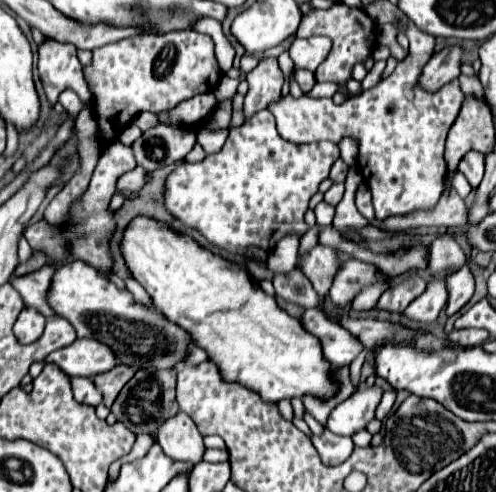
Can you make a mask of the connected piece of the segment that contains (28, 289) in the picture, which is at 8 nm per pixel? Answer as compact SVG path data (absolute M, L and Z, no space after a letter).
M45 264L41 270L37 270L33 274L11 280L11 284L23 296L25 306L35 306L45 318L55 316L55 310L47 302L47 292L51 288L53 274L55 274L55 268L51 264Z

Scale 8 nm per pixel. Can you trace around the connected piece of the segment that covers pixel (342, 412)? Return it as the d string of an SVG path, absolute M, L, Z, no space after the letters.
M379 386L359 388L353 396L349 396L349 400L333 408L327 420L327 428L341 436L353 436L357 430L365 428L369 420L375 418L375 410L381 402L381 396L383 388Z

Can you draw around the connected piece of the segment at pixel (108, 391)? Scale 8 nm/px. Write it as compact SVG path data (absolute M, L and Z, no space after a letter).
M121 364L111 368L109 372L97 374L93 376L93 384L97 386L97 390L103 394L103 404L111 406L117 398L117 394L121 392L121 388L133 378L135 370L133 368L123 368Z

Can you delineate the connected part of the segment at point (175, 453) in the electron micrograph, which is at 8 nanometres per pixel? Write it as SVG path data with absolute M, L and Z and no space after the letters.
M183 412L173 416L173 420L161 424L157 442L167 452L167 456L173 456L175 460L199 462L205 452L203 434L197 430L195 422Z

